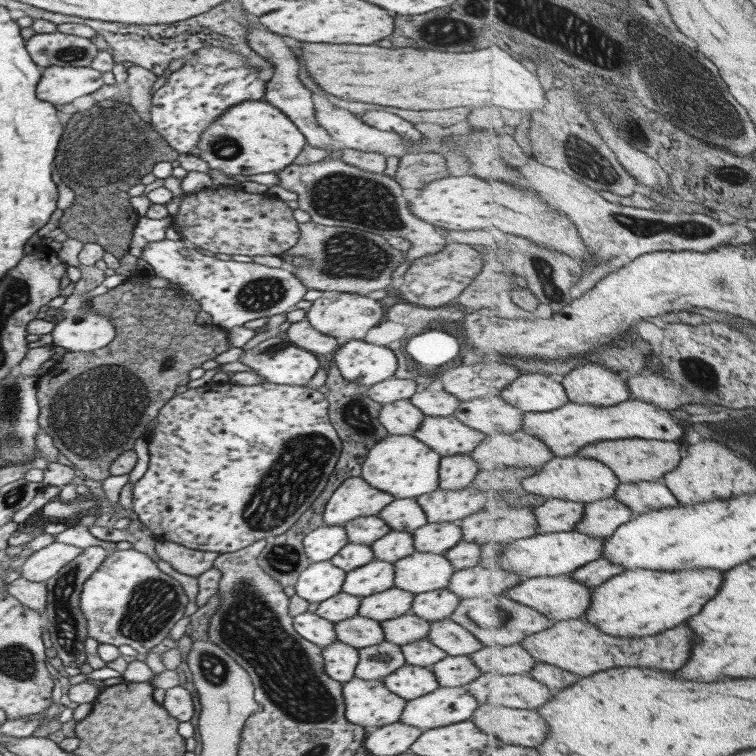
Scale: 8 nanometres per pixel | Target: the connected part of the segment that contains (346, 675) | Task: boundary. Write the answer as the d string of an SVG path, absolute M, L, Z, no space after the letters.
M335 639L321 649L323 670L331 679L343 684L353 678L353 670L359 660L359 651Z

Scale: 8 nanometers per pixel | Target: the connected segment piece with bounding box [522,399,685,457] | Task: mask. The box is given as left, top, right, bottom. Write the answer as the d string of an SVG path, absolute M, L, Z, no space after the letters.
M630 399L611 407L576 404L570 401L555 411L525 413L522 430L547 443L554 456L557 457L574 455L583 447L602 440L655 439L677 441L685 433L683 425L671 416L671 412L663 411L663 408L658 408L655 404L637 399Z

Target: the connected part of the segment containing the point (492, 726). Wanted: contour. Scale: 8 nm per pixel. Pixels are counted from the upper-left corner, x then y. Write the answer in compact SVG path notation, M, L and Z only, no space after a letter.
M483 704L473 711L470 718L481 732L490 737L498 733L505 745L539 748L551 734L547 719L538 709Z

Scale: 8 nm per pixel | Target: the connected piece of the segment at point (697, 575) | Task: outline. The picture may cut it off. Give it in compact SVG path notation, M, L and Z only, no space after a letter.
M715 568L661 571L625 570L593 591L593 603L585 617L607 634L627 638L658 635L690 623L722 590L725 571Z

